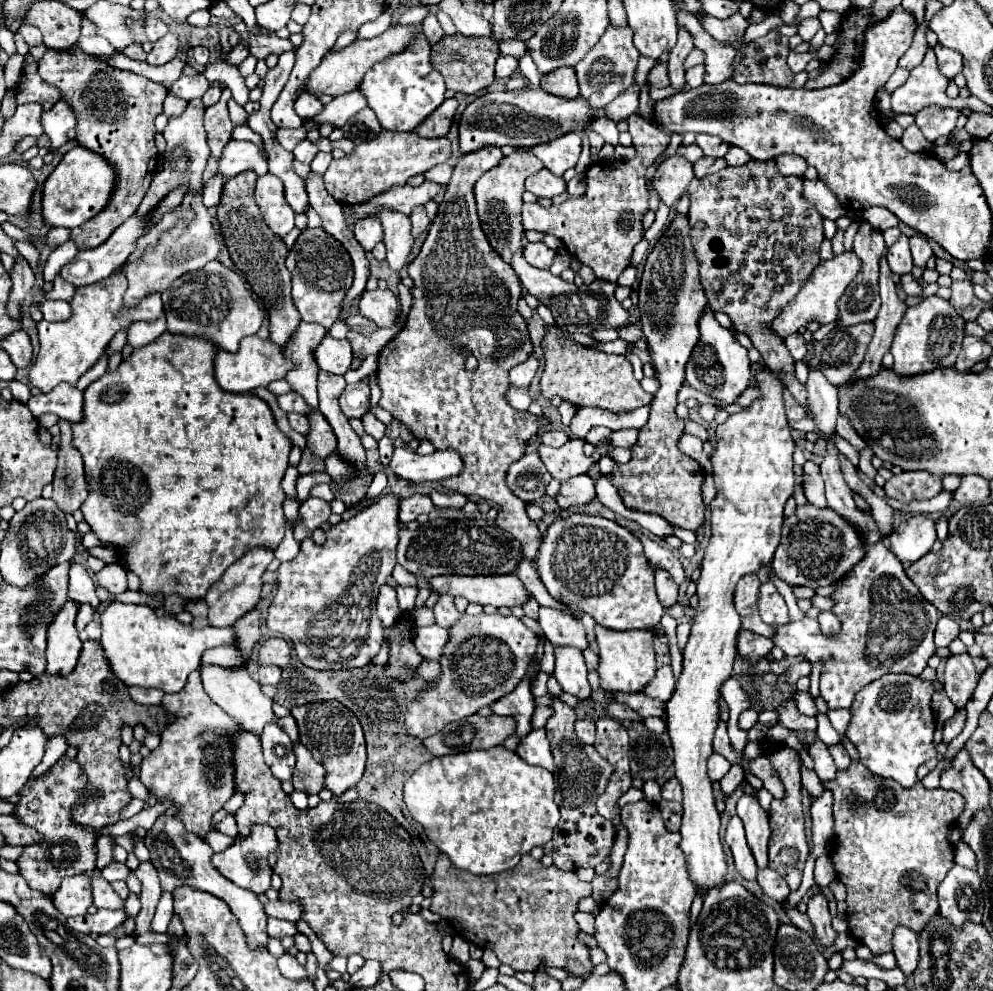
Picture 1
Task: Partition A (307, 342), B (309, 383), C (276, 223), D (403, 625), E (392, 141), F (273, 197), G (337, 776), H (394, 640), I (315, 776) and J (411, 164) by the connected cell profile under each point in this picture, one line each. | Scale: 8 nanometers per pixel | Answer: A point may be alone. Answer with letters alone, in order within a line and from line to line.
A B
C F
D H
E J
G
I

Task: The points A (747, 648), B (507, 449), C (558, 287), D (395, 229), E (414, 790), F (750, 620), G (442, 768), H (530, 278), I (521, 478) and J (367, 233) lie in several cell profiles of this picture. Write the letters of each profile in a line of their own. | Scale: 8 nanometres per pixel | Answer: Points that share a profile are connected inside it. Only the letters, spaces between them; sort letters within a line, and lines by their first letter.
A
B
C H
D
E G
F
I
J

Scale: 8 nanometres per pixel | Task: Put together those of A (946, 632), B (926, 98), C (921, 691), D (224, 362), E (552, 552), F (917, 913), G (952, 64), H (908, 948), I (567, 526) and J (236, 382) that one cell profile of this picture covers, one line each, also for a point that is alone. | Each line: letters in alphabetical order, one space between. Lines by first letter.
A
B
C
D J
E I
F
G
H

